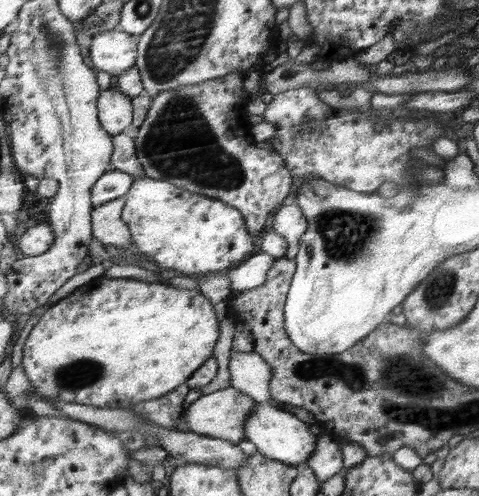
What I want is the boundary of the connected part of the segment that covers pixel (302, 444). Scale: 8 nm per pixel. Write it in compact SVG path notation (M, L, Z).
M269 403L259 404L254 413L250 415L246 423L246 440L254 443L261 455L270 459L302 467L308 456L312 453L316 443L316 437L308 431L304 422L285 409L271 406Z

